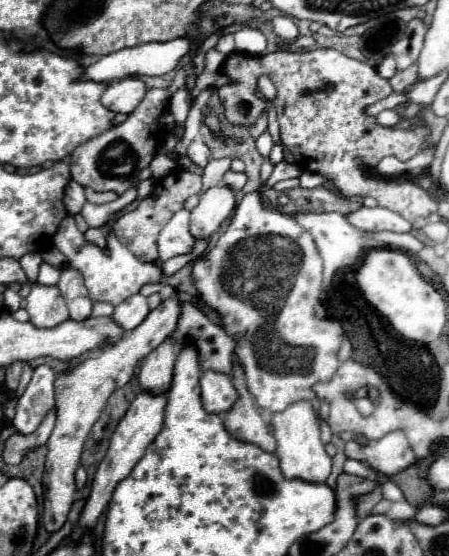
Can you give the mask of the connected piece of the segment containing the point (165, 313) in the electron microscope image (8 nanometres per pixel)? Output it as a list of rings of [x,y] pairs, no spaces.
[[[170,297],[162,301],[154,311],[148,313],[148,317],[134,327],[132,331],[126,331],[124,337],[116,345],[108,345],[100,353],[100,357],[90,357],[84,359],[78,365],[72,365],[68,371],[58,373],[54,381],[54,393],[56,393],[56,425],[54,431],[46,443],[48,455],[46,455],[46,473],[44,473],[44,525],[50,533],[58,531],[62,523],[66,521],[66,515],[70,511],[70,505],[74,503],[74,471],[80,463],[80,455],[84,449],[84,441],[100,417],[102,409],[106,407],[108,397],[112,395],[114,389],[124,387],[132,373],[134,365],[144,359],[164,337],[176,331],[178,317],[180,317],[180,307],[182,301],[178,297]]]

